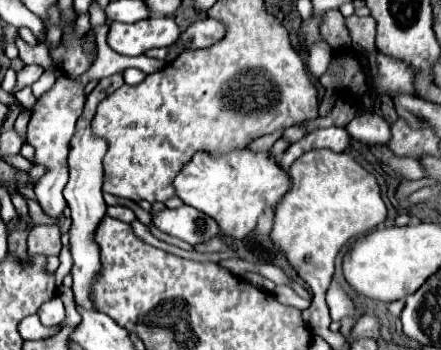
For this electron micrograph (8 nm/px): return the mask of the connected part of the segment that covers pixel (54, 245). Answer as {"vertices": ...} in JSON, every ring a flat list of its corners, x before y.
{"vertices":[[33,226,27,238,29,254,59,254,61,250,61,232,57,226]]}

